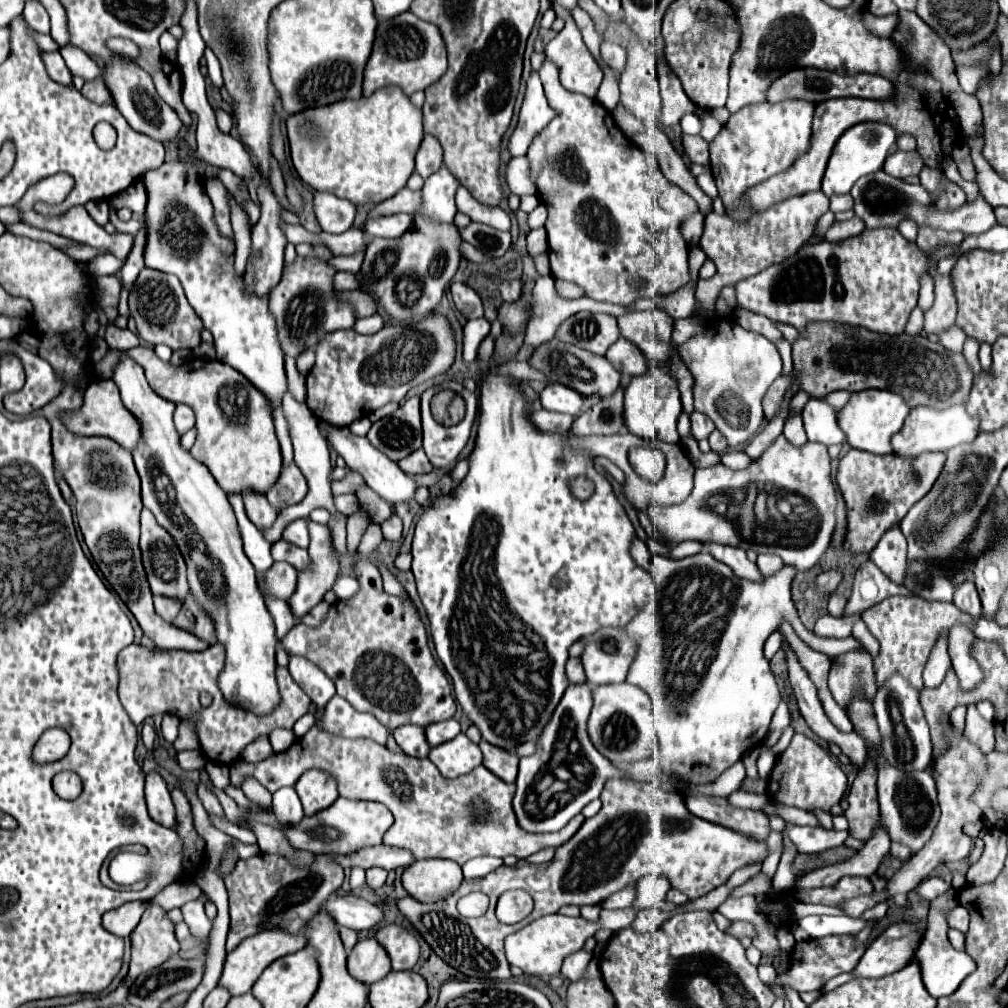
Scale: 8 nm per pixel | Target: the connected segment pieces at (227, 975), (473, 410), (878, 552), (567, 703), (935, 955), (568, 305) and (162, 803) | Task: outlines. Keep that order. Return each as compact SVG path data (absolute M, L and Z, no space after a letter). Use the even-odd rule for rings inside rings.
M269 928L269 930L261 930L257 932L255 936L249 936L245 938L233 952L227 954L227 960L225 960L225 966L223 966L223 974L221 974L221 980L219 980L219 986L223 988L229 988L231 996L235 994L245 994L251 990L251 986L255 984L255 980L259 978L259 974L263 972L265 966L269 966L271 962L275 962L277 958L285 956L285 954L293 954L301 948L307 946L305 942L305 932L297 932L297 934L291 934L289 930L285 928Z
M443 382L441 388L451 388L451 390L459 392L463 396L465 404L467 404L467 412L465 412L465 418L455 426L437 424L433 420L433 414L431 414L433 388L425 390L425 394L421 396L423 450L429 458L429 462L433 464L433 468L451 470L451 464L457 460L457 456L461 454L461 450L465 448L465 444L471 436L473 420L475 420L475 414L477 414L477 398L475 398L473 392L465 390L463 384L459 384L459 382ZM427 392L431 392L431 394L427 394Z
M891 526L879 540L879 544L871 550L871 562L883 570L893 582L901 584L901 576L905 576L907 564L907 540L901 528Z
M577 684L577 688L569 686L557 706L557 712L553 712L549 728L545 728L541 740L537 742L537 752L519 760L517 794L513 798L513 810L519 826L525 832L541 834L561 830L573 816L577 816L583 810L583 806L599 798L603 784L605 780L609 780L609 776L625 776L617 768L613 768L613 764L605 760L605 756L601 756L593 748L593 744L589 744L585 720L589 718L591 706L593 698L589 684Z
M951 888L945 896L939 896L937 900L930 902L929 916L927 916L927 922L929 922L929 928L927 932L923 934L923 940L917 948L917 960L921 964L921 976L923 976L923 984L927 986L927 992L933 996L933 998L941 998L941 996L949 996L953 994L959 984L975 970L975 960L967 954L967 952L961 952L961 950L955 950L947 938L947 930L949 926L947 924L946 915L953 906L957 906L957 890Z
M543 276L535 282L533 286L533 324L529 324L529 332L525 334L525 344L531 346L533 350L539 348L541 344L549 342L555 336L555 330L559 328L559 324L581 312L581 310L589 310L589 312L605 312L611 314L615 318L631 312L625 306L613 306L613 304L601 304L589 298L579 298L579 300L565 300L561 296L557 296L555 286L553 286L553 278L551 276Z
M157 772L147 774L147 780L145 780L145 798L147 798L149 816L157 824L161 824L165 828L175 828L177 826L175 806L171 802L169 790L167 790L165 780L161 778L161 774L157 774Z

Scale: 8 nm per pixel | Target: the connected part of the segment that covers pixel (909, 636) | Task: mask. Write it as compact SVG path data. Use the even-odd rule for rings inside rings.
M891 596L883 602L871 606L861 614L869 632L879 640L881 650L873 658L873 668L877 676L877 686L881 688L893 674L903 676L915 690L923 688L923 668L925 662L943 632L949 632L955 624L963 624L973 632L975 618L961 612L953 602L927 602L917 600L917 596Z

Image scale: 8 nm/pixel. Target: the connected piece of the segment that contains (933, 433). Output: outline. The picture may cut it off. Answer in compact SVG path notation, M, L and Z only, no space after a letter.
M967 402L949 406L949 408L933 408L933 406L917 406L905 418L905 424L899 436L893 436L895 454L917 456L921 452L947 452L957 444L971 442L979 434L979 416L971 416L967 412Z

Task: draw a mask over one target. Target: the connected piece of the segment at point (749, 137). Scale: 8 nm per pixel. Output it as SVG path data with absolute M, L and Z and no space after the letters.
M785 100L777 104L763 102L745 106L727 120L719 136L711 142L711 172L729 218L735 222L749 222L755 212L749 200L741 198L747 188L779 172L785 172L799 156L809 150L813 112L815 104L803 100Z

